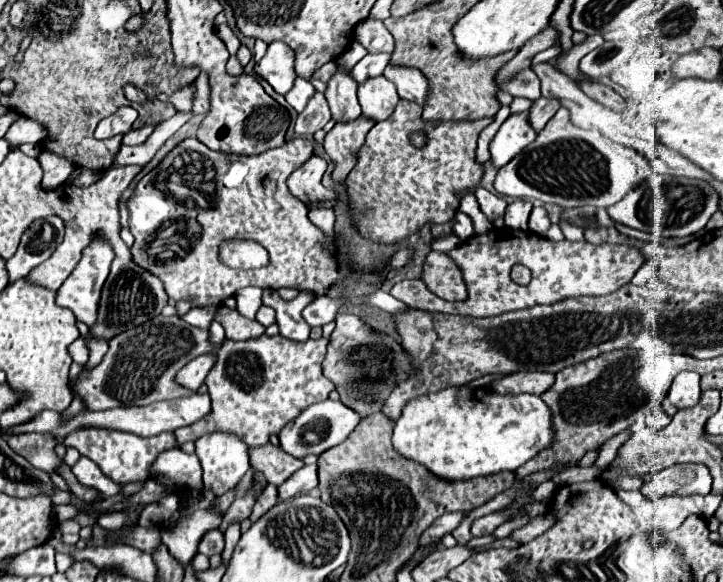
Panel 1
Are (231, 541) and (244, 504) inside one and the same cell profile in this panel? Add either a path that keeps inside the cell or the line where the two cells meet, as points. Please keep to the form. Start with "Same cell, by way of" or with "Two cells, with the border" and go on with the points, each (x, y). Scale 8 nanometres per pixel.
Two cells, with the border (224, 534), (228, 527), (230, 527), (230, 525), (232, 525), (233, 523), (241, 523)

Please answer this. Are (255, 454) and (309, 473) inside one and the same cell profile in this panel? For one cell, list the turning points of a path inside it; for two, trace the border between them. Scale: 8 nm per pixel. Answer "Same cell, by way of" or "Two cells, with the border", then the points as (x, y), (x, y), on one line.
Two cells, with the border (277, 488), (280, 487), (282, 483), (285, 483), (294, 473), (296, 473), (296, 471), (298, 471), (298, 469), (301, 469), (305, 465)

